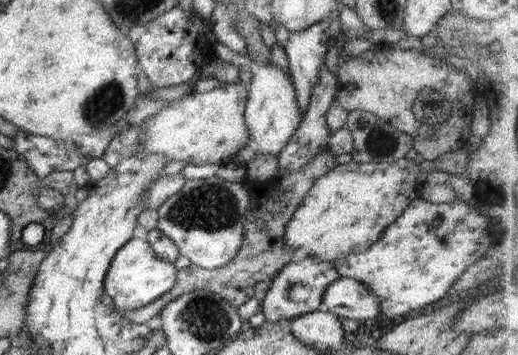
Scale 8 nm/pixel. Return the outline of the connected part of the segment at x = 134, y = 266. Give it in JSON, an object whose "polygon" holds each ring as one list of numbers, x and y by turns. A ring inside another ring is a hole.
{"polygon":[[132,237,114,255,104,277,104,292,113,300,115,312,136,310,166,295,175,286,178,271,174,263,158,258,146,239]]}

